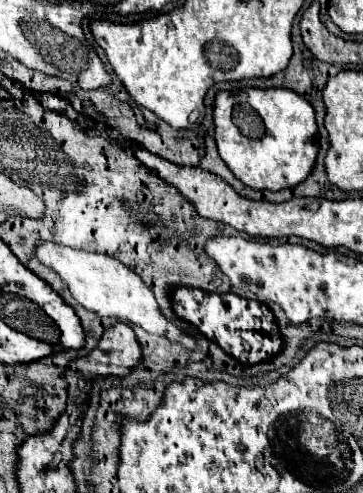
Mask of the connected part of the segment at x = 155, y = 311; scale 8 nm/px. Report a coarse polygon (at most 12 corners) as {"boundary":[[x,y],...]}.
{"boundary":[[42,242],[36,256],[84,308],[184,350],[142,278],[104,254]]}

